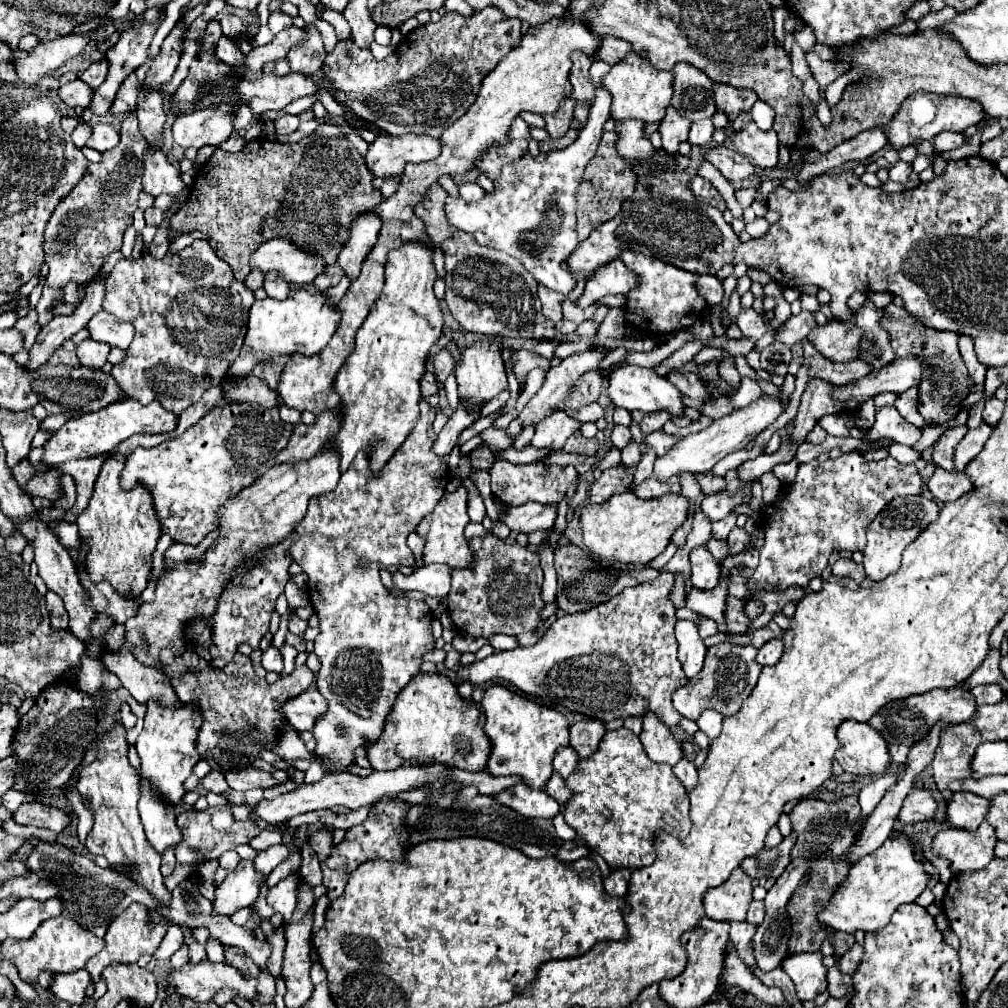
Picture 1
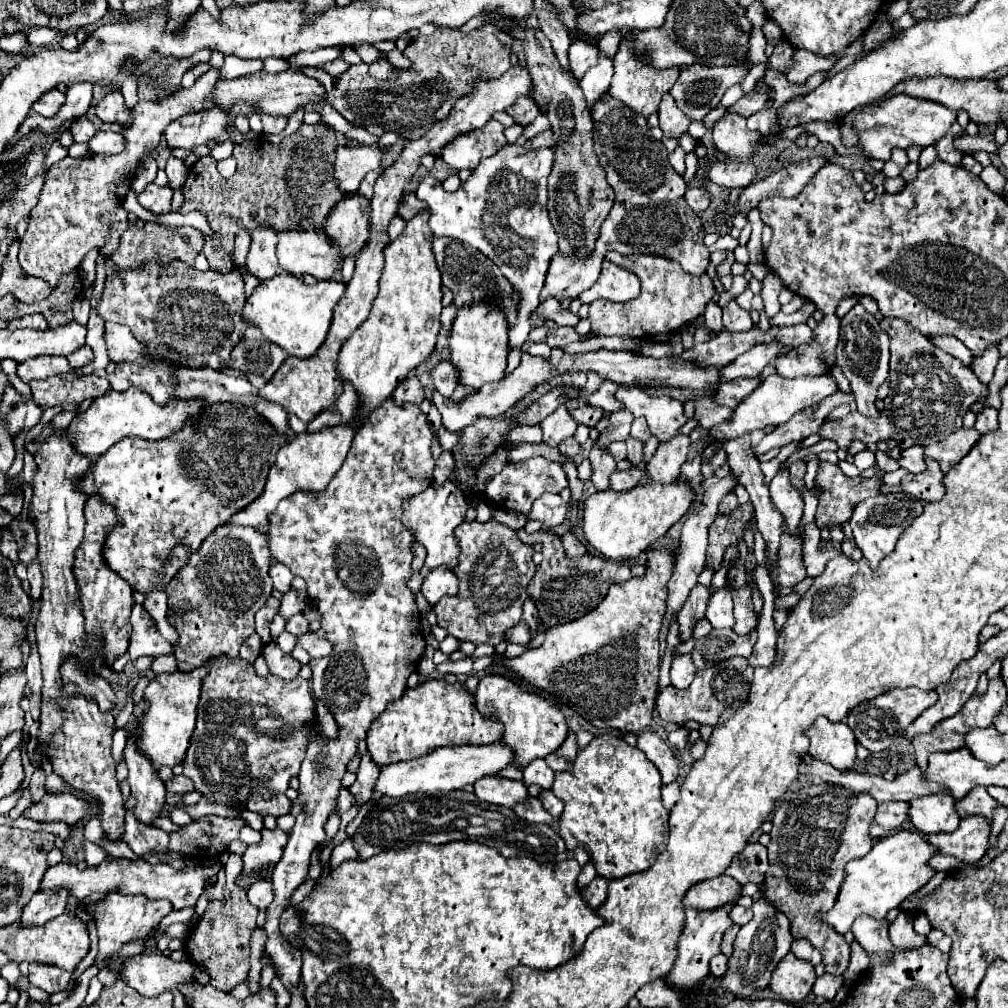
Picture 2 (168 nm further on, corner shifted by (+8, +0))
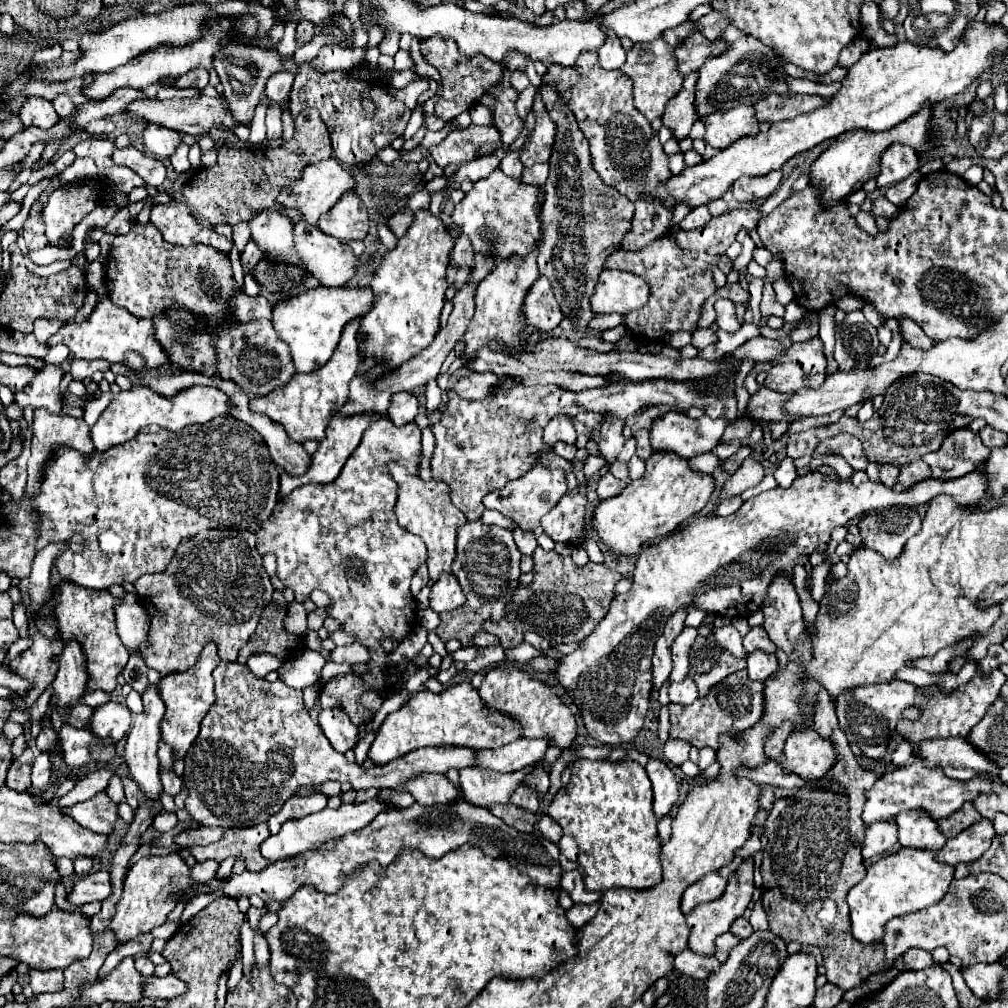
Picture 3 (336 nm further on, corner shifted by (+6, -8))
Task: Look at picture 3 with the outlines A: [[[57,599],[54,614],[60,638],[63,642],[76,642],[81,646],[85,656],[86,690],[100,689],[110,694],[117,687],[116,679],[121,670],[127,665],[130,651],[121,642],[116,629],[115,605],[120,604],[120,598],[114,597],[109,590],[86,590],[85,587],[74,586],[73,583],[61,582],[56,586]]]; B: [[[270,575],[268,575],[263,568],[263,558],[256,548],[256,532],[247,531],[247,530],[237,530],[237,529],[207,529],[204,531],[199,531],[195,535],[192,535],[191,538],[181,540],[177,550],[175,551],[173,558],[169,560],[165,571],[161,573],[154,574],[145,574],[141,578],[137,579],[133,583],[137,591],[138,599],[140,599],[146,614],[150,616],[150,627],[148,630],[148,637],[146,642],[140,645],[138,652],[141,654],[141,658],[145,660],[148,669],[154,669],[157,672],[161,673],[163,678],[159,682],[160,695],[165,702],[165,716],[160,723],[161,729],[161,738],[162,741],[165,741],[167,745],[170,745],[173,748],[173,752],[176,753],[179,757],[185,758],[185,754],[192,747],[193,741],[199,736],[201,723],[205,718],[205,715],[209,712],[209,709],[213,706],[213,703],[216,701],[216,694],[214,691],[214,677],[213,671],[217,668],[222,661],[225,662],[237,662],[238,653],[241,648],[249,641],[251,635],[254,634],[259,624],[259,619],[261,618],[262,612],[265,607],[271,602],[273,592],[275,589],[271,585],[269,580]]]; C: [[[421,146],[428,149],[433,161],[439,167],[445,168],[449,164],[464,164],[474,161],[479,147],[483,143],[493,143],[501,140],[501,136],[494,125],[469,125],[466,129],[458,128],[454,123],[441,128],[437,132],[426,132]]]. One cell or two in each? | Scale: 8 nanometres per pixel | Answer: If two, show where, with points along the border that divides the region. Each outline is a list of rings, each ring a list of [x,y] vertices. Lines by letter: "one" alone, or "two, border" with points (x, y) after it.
A: one
B: two, border (222, 660), (217, 654), (216, 644), (211, 640), (204, 645), (191, 666), (163, 676)
C: two, border (458, 128), (453, 128), (439, 142), (428, 149)

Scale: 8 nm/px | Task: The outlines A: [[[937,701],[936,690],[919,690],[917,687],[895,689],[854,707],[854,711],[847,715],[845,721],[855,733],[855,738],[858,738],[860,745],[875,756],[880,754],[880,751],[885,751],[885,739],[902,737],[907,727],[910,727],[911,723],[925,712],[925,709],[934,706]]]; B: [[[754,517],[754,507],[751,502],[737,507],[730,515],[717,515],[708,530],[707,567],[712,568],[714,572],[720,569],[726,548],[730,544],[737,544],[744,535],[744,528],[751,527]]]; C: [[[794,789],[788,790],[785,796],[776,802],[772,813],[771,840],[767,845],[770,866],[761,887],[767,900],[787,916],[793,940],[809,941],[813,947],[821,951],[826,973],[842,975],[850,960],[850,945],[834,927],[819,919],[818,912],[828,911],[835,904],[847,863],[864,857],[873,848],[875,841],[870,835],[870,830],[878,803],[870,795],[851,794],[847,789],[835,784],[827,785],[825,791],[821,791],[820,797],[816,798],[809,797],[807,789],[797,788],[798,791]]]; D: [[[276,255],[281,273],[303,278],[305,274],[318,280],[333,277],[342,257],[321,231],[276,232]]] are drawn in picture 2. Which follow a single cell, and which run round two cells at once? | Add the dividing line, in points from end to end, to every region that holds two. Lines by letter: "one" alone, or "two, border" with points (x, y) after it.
A: one
B: one
C: one
D: one

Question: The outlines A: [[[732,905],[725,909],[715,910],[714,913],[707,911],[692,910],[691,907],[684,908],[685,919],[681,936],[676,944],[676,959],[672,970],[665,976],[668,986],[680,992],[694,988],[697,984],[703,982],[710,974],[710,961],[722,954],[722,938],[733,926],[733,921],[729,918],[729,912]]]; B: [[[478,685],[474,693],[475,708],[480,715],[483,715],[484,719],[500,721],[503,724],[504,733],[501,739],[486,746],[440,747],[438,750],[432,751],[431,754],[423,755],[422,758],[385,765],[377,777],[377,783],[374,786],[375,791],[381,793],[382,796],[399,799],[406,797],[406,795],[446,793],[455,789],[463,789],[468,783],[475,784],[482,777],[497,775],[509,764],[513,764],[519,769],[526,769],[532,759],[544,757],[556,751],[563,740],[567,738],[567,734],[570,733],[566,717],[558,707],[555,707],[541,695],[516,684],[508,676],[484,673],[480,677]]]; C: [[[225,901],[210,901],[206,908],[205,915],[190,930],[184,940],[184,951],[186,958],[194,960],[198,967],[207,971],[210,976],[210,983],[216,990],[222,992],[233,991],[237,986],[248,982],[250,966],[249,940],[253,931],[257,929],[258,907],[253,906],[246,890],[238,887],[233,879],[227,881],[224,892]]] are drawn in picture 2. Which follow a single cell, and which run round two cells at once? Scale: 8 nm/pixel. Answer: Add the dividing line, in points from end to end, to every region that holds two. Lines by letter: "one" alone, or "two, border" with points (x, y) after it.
A: one
B: two, border (500, 740), (511, 748), (511, 763)
C: one

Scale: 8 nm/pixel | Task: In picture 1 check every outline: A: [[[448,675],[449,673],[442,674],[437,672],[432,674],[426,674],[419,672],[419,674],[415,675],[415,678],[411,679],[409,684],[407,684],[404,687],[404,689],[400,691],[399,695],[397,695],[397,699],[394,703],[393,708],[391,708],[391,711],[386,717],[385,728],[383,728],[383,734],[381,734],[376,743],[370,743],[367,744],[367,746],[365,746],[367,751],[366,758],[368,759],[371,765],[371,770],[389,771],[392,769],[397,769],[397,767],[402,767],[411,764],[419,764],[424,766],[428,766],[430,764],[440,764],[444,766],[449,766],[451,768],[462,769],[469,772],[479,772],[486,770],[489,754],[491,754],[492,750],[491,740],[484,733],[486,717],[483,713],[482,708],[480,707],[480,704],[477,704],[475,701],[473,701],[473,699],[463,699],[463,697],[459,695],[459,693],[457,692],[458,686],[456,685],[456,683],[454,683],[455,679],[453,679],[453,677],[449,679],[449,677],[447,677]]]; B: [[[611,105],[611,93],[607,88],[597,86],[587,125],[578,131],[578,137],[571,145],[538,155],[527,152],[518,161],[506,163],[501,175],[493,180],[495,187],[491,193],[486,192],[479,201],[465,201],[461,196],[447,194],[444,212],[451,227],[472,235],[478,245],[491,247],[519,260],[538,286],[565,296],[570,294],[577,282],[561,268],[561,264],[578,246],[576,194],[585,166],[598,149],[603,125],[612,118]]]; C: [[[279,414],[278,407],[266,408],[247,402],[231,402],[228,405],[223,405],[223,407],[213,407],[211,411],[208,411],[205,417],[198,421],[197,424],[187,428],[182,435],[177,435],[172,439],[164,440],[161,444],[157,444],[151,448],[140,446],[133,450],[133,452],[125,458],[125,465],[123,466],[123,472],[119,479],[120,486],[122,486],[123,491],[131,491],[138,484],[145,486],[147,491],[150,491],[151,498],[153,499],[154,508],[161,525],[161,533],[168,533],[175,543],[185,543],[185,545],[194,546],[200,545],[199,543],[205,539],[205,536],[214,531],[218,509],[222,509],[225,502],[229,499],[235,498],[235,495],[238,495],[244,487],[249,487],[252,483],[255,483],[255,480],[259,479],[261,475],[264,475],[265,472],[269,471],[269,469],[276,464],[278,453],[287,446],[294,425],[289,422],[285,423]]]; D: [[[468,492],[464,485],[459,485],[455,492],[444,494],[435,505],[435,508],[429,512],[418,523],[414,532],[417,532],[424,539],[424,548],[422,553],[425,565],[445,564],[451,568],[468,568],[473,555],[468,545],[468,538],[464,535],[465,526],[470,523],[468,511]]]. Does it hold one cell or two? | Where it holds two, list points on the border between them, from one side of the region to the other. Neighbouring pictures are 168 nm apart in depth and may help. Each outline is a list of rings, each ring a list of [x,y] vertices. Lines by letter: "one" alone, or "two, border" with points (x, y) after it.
A: one
B: one
C: one
D: one

